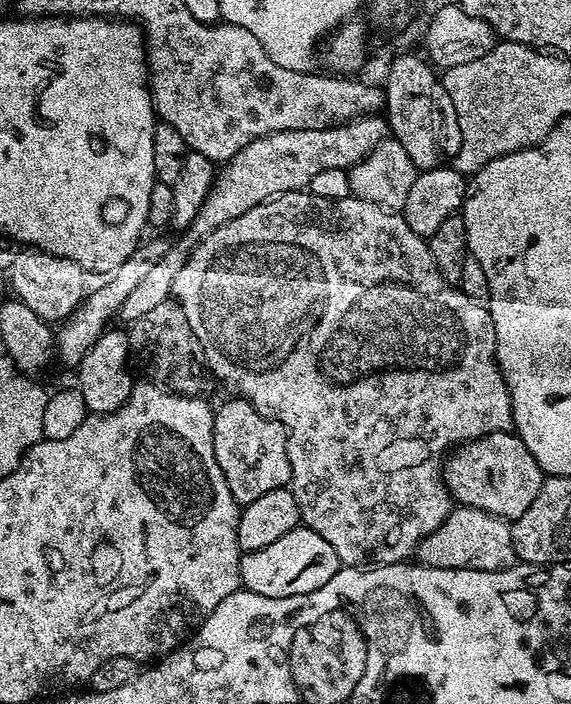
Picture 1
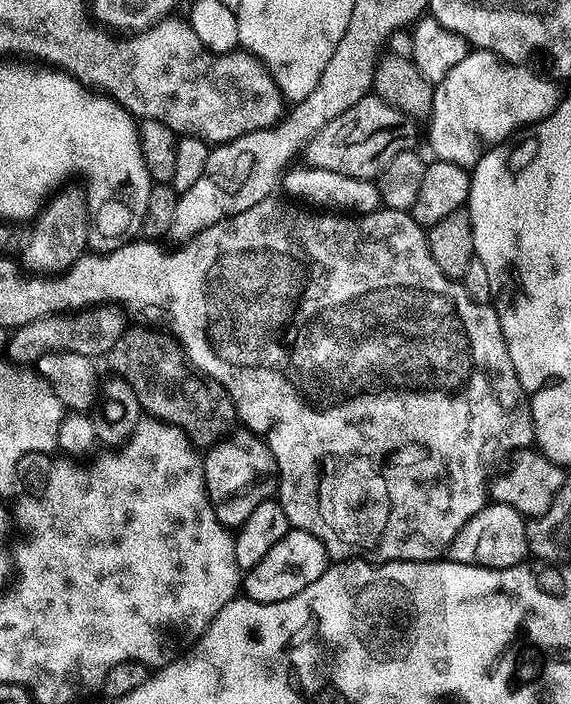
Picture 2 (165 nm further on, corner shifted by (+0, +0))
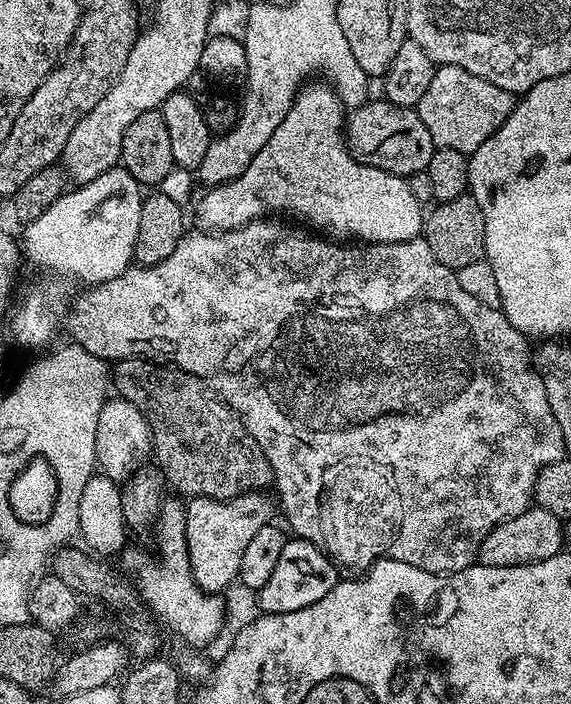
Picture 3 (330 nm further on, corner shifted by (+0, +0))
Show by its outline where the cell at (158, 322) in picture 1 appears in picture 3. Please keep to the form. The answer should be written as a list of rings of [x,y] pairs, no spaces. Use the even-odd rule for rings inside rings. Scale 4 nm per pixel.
[[[133,358],[115,361],[110,380],[114,385],[115,395],[138,406],[140,413],[148,420],[148,428],[152,432],[151,455],[154,457],[155,467],[160,469],[160,475],[167,483],[169,480],[181,492],[181,497],[233,500],[246,492],[267,489],[267,484],[269,487],[273,483],[272,467],[266,454],[262,454],[262,446],[254,442],[231,406],[200,376],[183,372],[181,368],[152,358]]]

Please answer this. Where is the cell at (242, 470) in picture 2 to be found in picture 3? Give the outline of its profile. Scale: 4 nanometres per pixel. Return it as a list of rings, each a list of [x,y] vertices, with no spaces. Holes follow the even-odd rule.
[[[253,490],[242,496],[236,496],[233,500],[194,496],[187,501],[184,509],[184,537],[188,543],[192,577],[203,592],[223,593],[228,585],[239,577],[242,553],[246,550],[246,545],[254,538],[254,534],[258,534],[258,530],[262,530],[262,526],[266,526],[273,519],[272,504],[264,495],[263,491]]]

